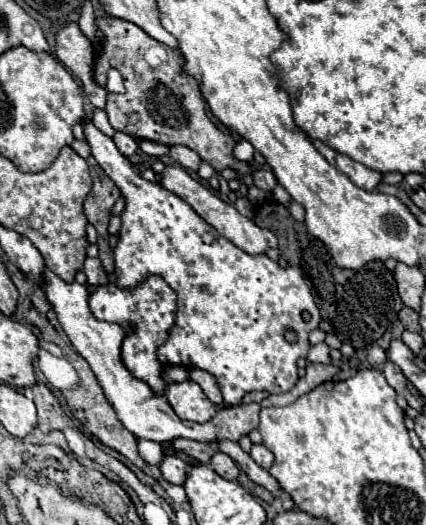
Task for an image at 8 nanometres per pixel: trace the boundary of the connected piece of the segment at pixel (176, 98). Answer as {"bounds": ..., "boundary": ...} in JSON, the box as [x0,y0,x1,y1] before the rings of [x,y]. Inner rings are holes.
{"bounds":[95,18,253,186],"boundary":[[[97,18],[99,30],[105,34],[105,44],[101,46],[99,56],[95,58],[95,82],[105,88],[107,84],[107,72],[109,68],[117,68],[123,74],[125,80],[125,92],[123,94],[113,94],[107,92],[107,106],[105,112],[109,116],[109,122],[115,130],[133,134],[133,138],[139,140],[151,140],[167,146],[183,144],[191,150],[195,150],[201,160],[211,164],[215,170],[223,168],[233,168],[237,172],[237,180],[253,186],[253,168],[249,162],[239,162],[233,156],[233,146],[235,140],[227,134],[223,134],[207,116],[205,112],[205,100],[199,90],[199,82],[183,74],[183,58],[173,52],[171,48],[163,46],[165,50],[165,60],[159,62],[157,66],[151,66],[145,60],[145,54],[149,48],[161,46],[155,42],[149,34],[139,30],[139,26],[131,22],[123,22],[119,18]],[[129,114],[137,114],[137,122],[129,122]]]}

